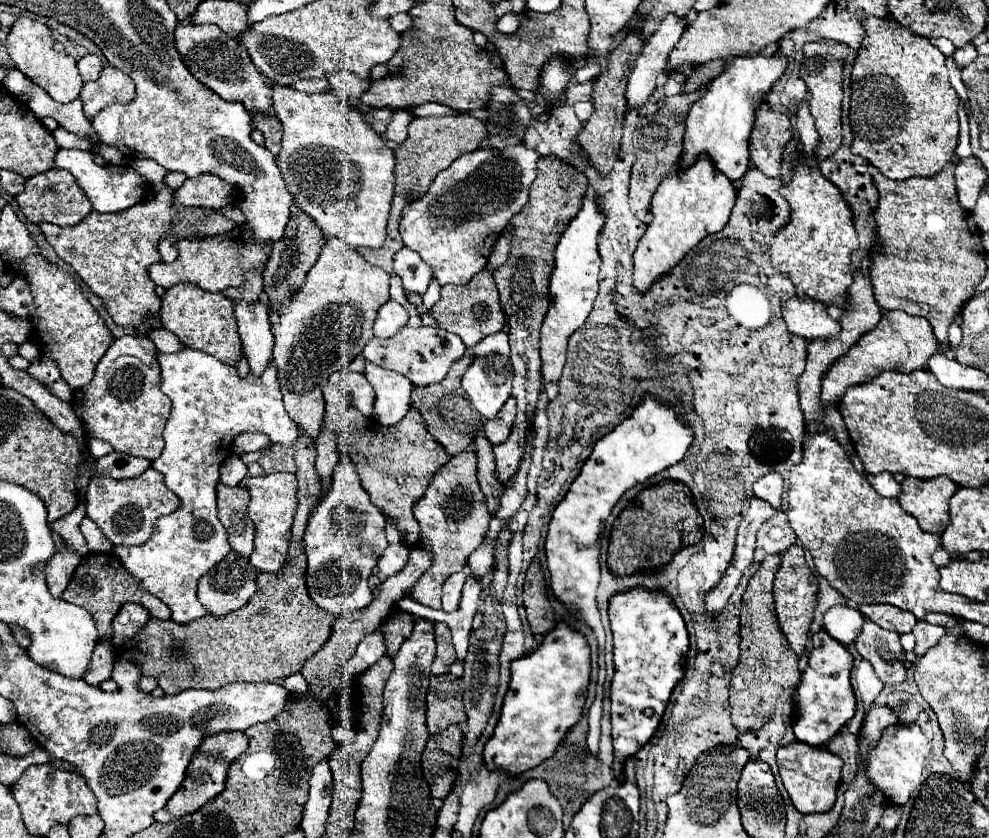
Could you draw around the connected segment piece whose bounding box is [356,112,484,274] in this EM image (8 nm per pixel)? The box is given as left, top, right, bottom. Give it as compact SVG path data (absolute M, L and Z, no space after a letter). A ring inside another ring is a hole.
M464 112L464 114L458 114L458 116L424 116L424 118L416 116L410 124L408 138L394 150L394 158L396 158L396 168L394 168L396 196L394 196L392 210L390 210L390 220L388 220L388 238L386 238L384 246L378 248L378 250L358 248L356 252L366 262L370 262L374 266L380 266L388 274L392 274L392 258L404 246L402 238L400 238L400 232L398 232L398 218L402 214L404 204L410 202L412 198L422 196L440 170L446 170L458 156L476 150L480 146L482 138L484 138L482 120L478 120L470 112Z

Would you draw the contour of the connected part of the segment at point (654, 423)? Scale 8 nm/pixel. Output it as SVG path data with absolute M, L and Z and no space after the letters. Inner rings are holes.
M644 396L638 408L618 424L610 434L596 442L590 458L584 462L582 472L572 482L564 500L556 506L548 534L546 534L546 562L550 572L550 590L558 602L562 602L570 614L578 620L586 622L596 640L598 640L598 686L596 686L596 700L588 712L588 734L586 744L592 756L598 754L600 742L600 718L602 718L602 684L604 684L604 628L600 622L598 606L596 606L596 588L600 582L600 538L604 530L604 522L610 516L612 508L620 500L620 496L634 488L636 484L646 482L654 474L662 472L664 468L680 462L686 450L692 444L692 430L682 424L680 416L674 412L672 406L660 404L654 396Z

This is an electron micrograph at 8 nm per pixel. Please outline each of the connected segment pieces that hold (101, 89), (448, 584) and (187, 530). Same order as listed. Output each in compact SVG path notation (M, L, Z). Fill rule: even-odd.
M106 66L98 80L86 82L80 94L116 94L116 102L130 102L134 98L134 82L122 70Z
M456 572L444 582L442 586L442 610L444 612L454 612L458 608L464 580L466 580L466 572Z
M184 348L176 354L158 354L158 364L162 368L162 392L172 400L172 412L164 428L166 446L160 458L152 462L152 468L164 474L166 486L180 498L182 506L170 516L164 516L156 522L156 530L148 542L144 542L142 546L116 546L114 554L122 560L126 570L140 582L142 588L158 596L172 610L172 620L190 622L206 614L206 608L196 596L198 578L214 568L218 562L222 562L232 550L226 530L220 524L216 512L216 484L220 480L218 468L230 454L232 440L240 432L262 432L272 442L292 446L298 438L298 428L284 410L274 364L270 364L260 378L254 378L252 374L240 378L234 366L222 364L218 358L192 348Z

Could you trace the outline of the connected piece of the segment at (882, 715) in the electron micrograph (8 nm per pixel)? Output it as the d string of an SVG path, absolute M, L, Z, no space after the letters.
M872 704L872 710L870 714L866 716L866 728L862 732L862 738L860 740L872 740L876 742L880 738L880 732L890 726L890 724L896 724L898 718L896 714L888 708L888 706L878 706L878 704Z

